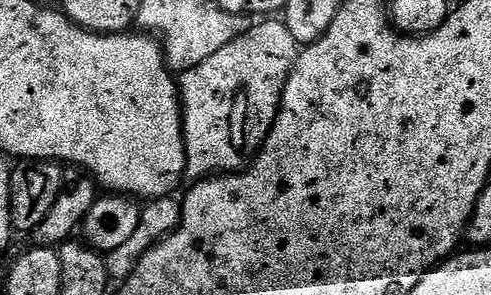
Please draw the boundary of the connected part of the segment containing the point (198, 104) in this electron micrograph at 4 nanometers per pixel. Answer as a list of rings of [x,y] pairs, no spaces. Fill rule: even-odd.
[[[270,17],[265,21],[255,22],[240,37],[236,37],[236,41],[232,41],[232,45],[224,45],[224,49],[220,49],[212,57],[208,57],[208,61],[200,61],[200,65],[196,65],[196,69],[188,69],[181,72],[180,75],[180,98],[182,100],[182,136],[184,137],[184,145],[186,146],[186,174],[185,178],[190,181],[201,181],[216,175],[233,175],[245,168],[247,164],[257,155],[262,147],[262,142],[268,137],[268,133],[272,129],[272,125],[278,116],[278,107],[282,104],[282,94],[286,88],[288,77],[294,68],[294,62],[298,60],[298,52],[300,45],[292,37],[292,33],[288,33],[285,23],[277,18]]]

